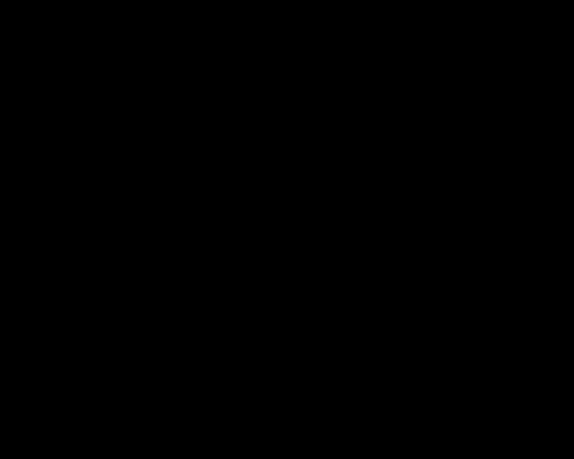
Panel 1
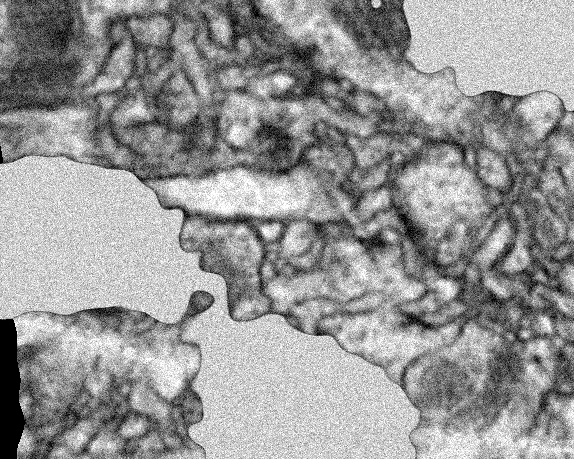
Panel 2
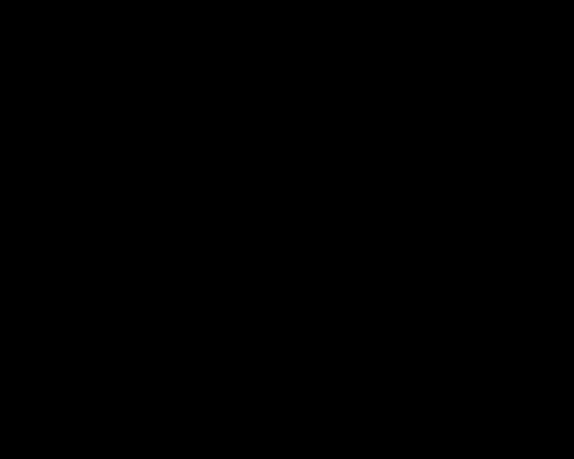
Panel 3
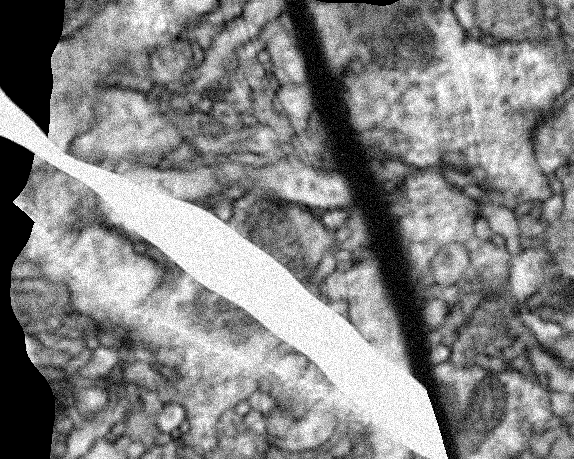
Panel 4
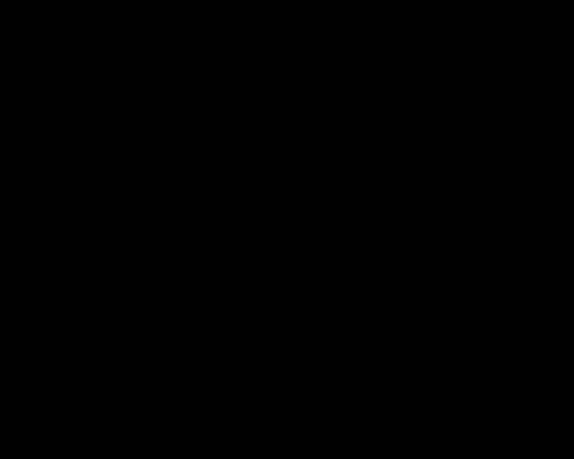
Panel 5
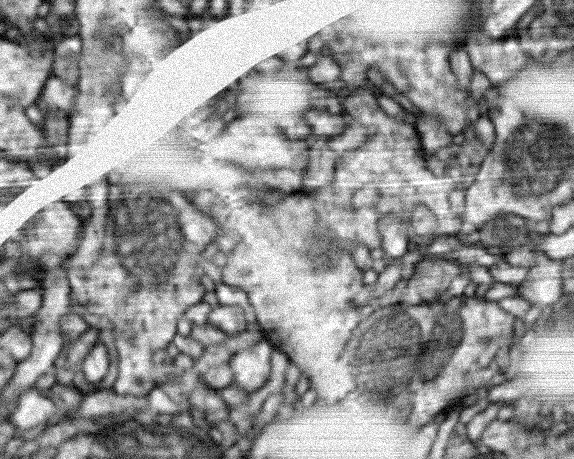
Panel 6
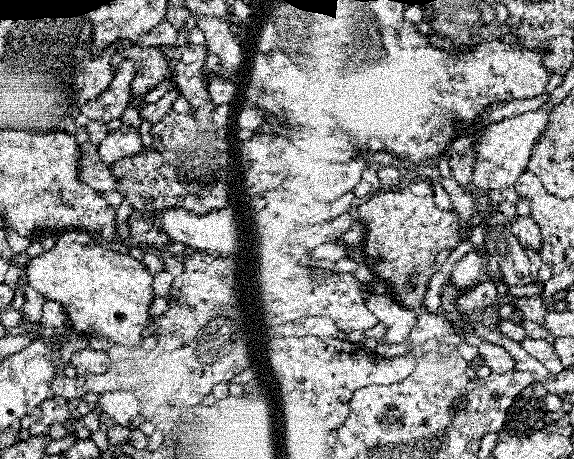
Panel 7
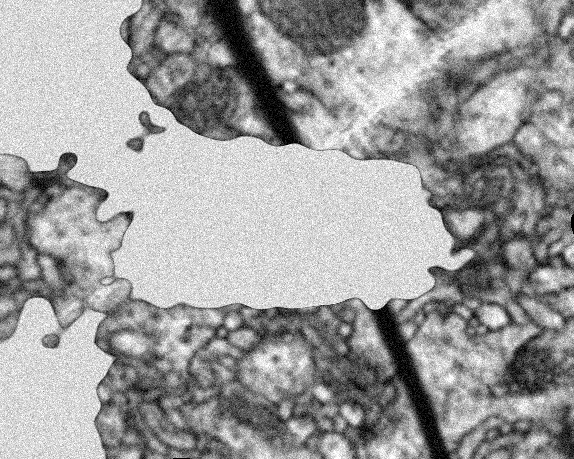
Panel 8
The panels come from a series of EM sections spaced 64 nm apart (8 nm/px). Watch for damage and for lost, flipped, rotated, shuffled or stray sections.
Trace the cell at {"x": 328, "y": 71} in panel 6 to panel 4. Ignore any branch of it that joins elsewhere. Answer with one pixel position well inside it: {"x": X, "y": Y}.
{"x": 378, "y": 137}

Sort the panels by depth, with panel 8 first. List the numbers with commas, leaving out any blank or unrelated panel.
8, 7, 2, 4, 6

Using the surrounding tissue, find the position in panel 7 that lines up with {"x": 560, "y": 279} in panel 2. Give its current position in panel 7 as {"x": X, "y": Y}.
{"x": 527, "y": 318}

